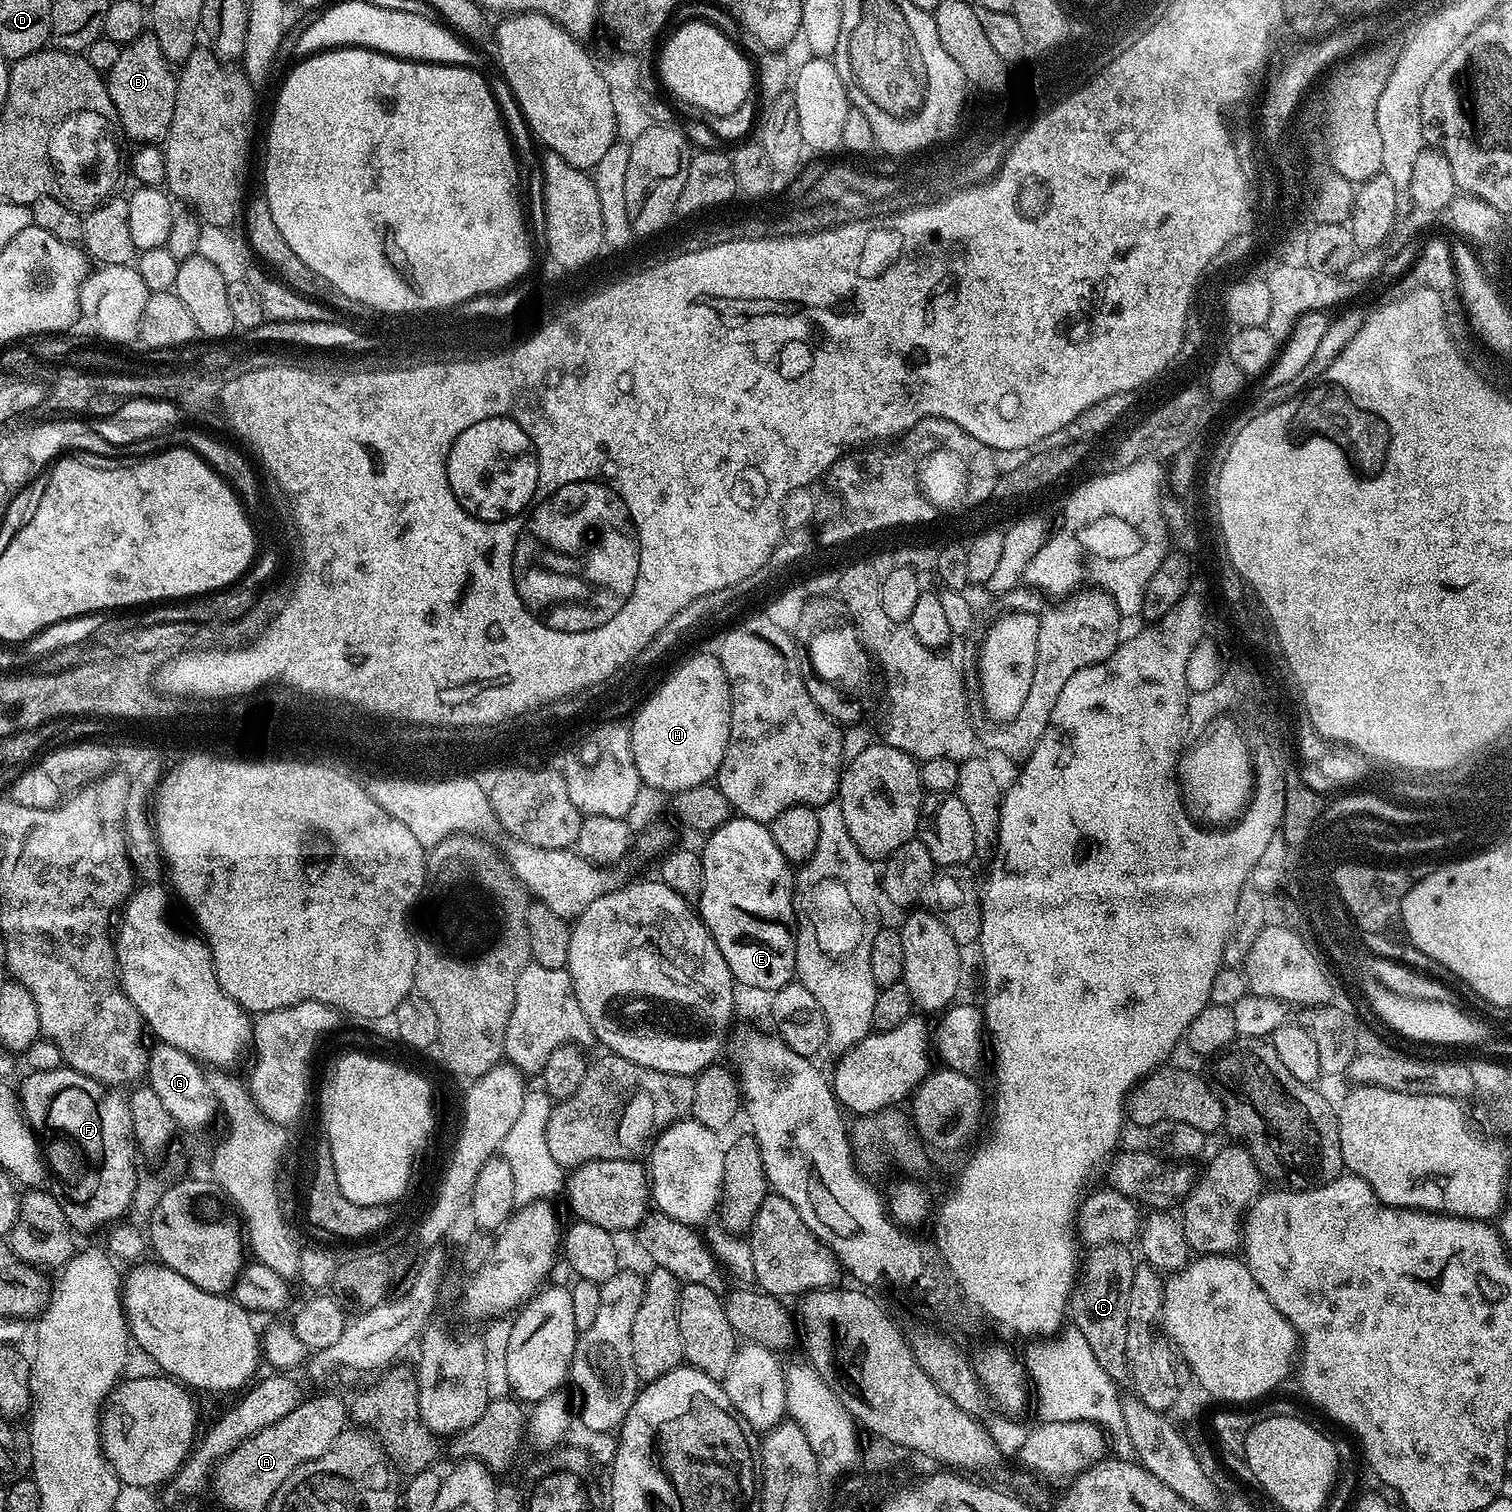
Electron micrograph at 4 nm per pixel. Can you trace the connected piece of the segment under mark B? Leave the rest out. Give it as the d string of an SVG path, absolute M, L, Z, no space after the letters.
M151 30L140 32L138 38L121 47L118 62L106 73L106 83L110 102L114 102L118 128L123 135L125 132L140 146L156 146L168 137L170 122L174 118L176 77L177 73L165 60L158 38Z

